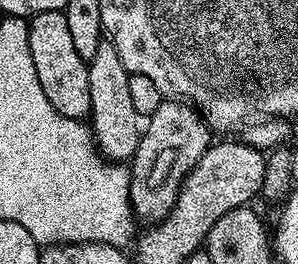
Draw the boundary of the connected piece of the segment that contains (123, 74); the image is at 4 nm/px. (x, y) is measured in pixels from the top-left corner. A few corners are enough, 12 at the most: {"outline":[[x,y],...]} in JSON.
{"outline":[[103,38],[88,61],[88,127],[111,162],[129,161],[143,125],[129,70]]}

